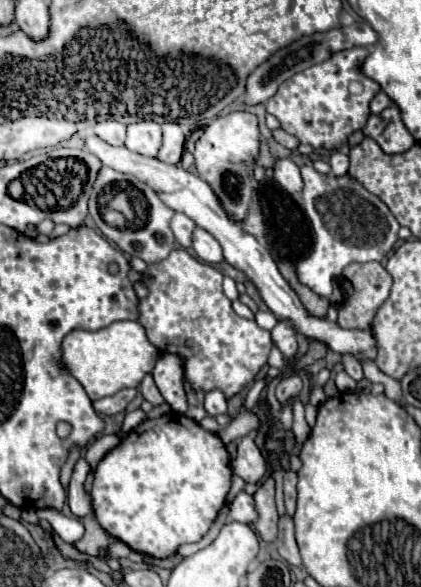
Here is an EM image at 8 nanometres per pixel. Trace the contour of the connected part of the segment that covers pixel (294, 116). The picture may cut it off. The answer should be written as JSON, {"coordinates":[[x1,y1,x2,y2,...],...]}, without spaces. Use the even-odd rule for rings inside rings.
{"coordinates":[[353,47,333,53,331,59,293,75,285,83,281,83,277,93,265,103,267,113,275,115,289,135,295,135,301,143,307,143,315,149,335,149,339,145,345,145,347,137,353,131,363,129,367,117,371,115,369,103,381,89,373,79,361,73,361,65,367,55,367,47],[351,81,359,81,363,85,363,91,359,95,349,93]]}

